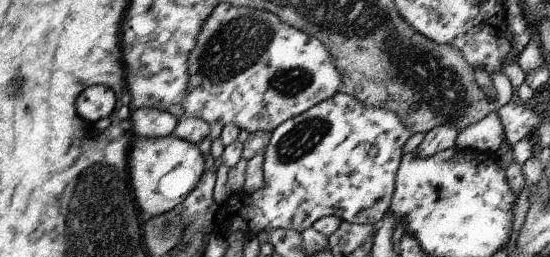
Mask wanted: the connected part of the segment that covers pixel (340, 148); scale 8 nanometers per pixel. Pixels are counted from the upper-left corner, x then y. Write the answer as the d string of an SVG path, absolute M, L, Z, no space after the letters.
M336 93L272 131L268 139L270 143L264 143L264 185L250 195L244 191L228 195L226 203L222 203L218 209L218 217L224 219L224 229L242 231L248 237L254 237L258 231L296 229L302 233L324 215L334 215L352 225L376 227L392 205L396 173L402 159L400 149L408 137L410 131L402 125L396 113L386 109L366 109L352 95Z

